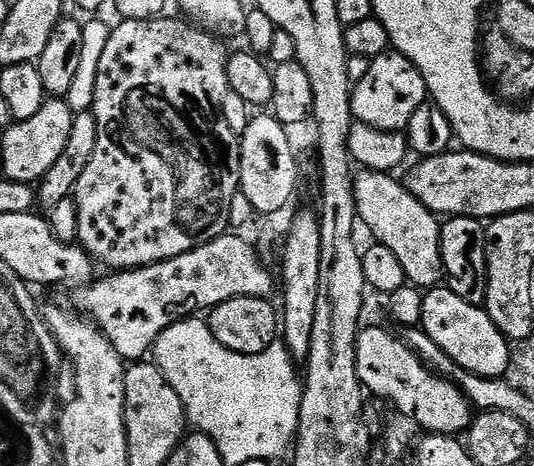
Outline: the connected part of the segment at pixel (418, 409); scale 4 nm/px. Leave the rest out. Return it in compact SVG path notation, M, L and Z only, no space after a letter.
M386 327L374 329L358 330L358 342L356 343L356 367L358 368L358 378L363 390L367 394L375 393L378 397L383 397L386 401L391 401L393 408L414 419L422 431L430 435L462 435L470 427L470 422L474 420L476 413L472 408L469 399L464 395L464 391L449 377L435 373L429 365L425 365L417 353L406 344L401 336L393 337L386 330Z

